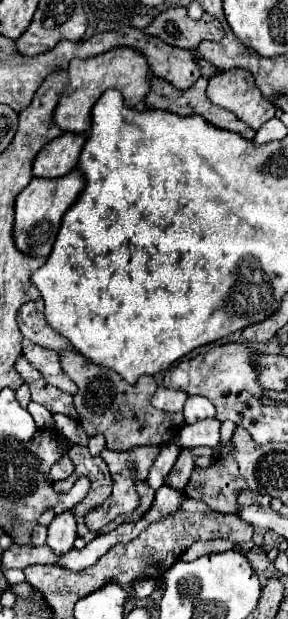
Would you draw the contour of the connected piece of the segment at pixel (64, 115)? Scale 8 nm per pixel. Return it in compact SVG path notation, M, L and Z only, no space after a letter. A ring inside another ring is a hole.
M112 49L108 53L90 57L90 59L72 59L68 67L68 85L62 91L62 97L54 109L54 125L62 131L86 133L92 123L92 107L106 89L118 89L128 107L138 107L148 93L148 63L136 49Z

